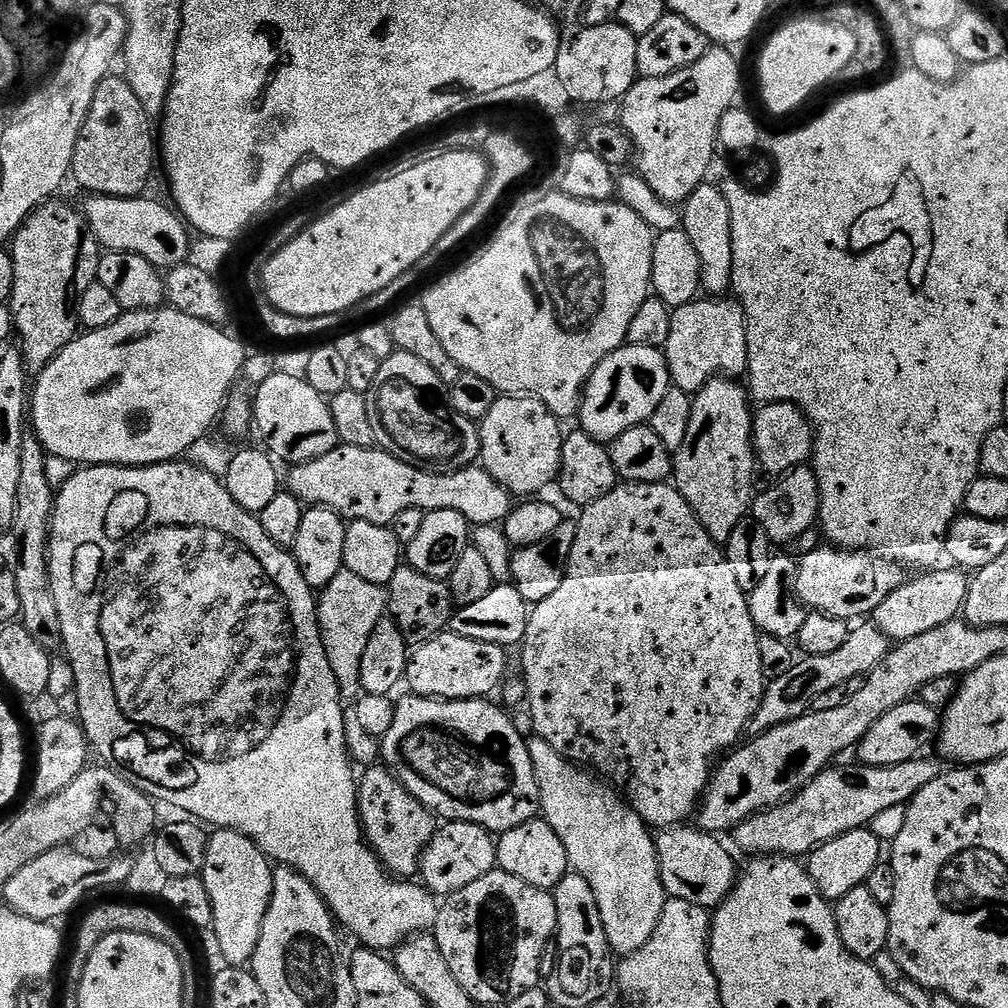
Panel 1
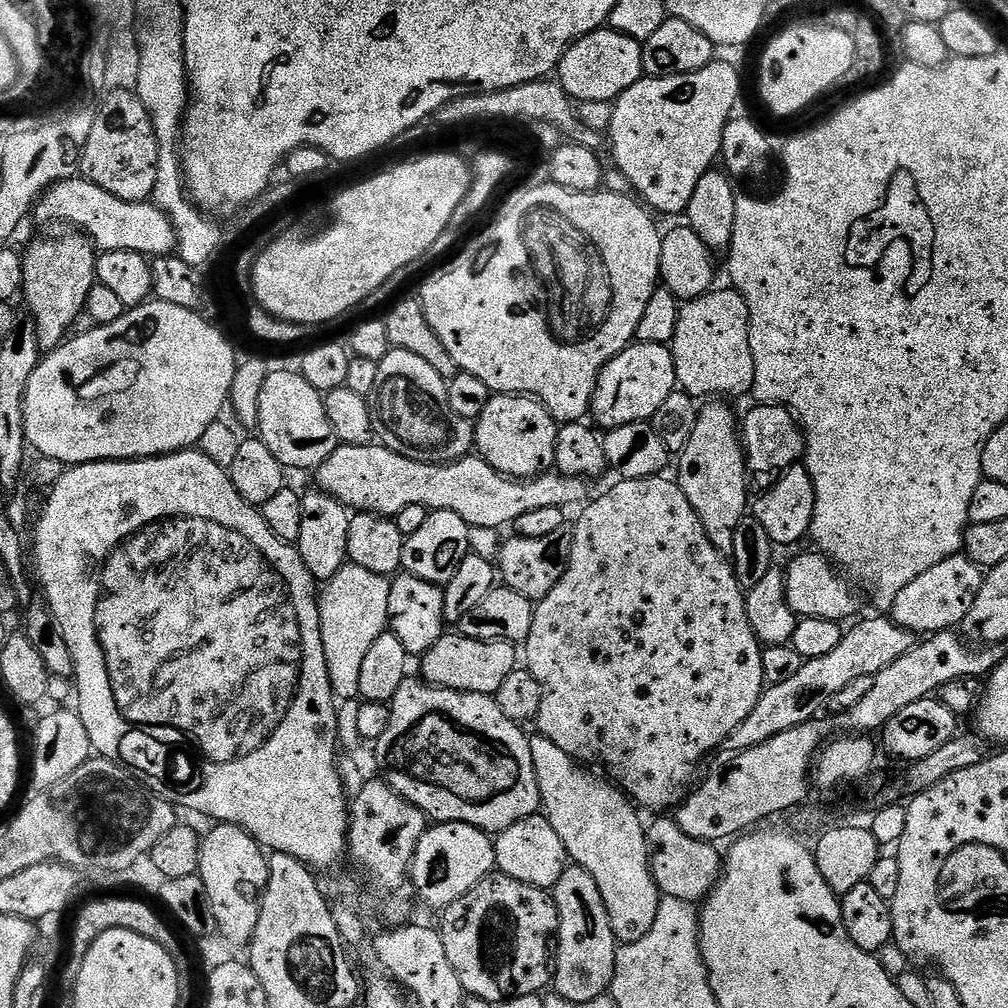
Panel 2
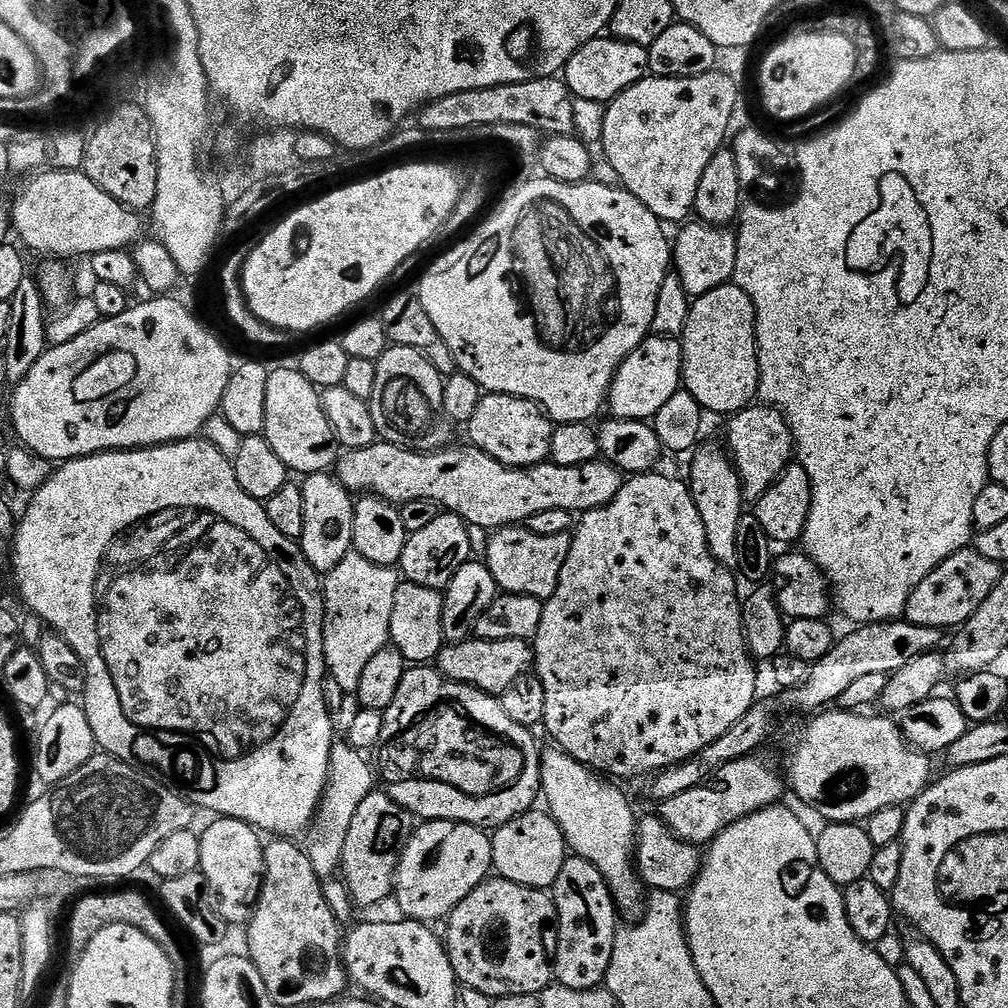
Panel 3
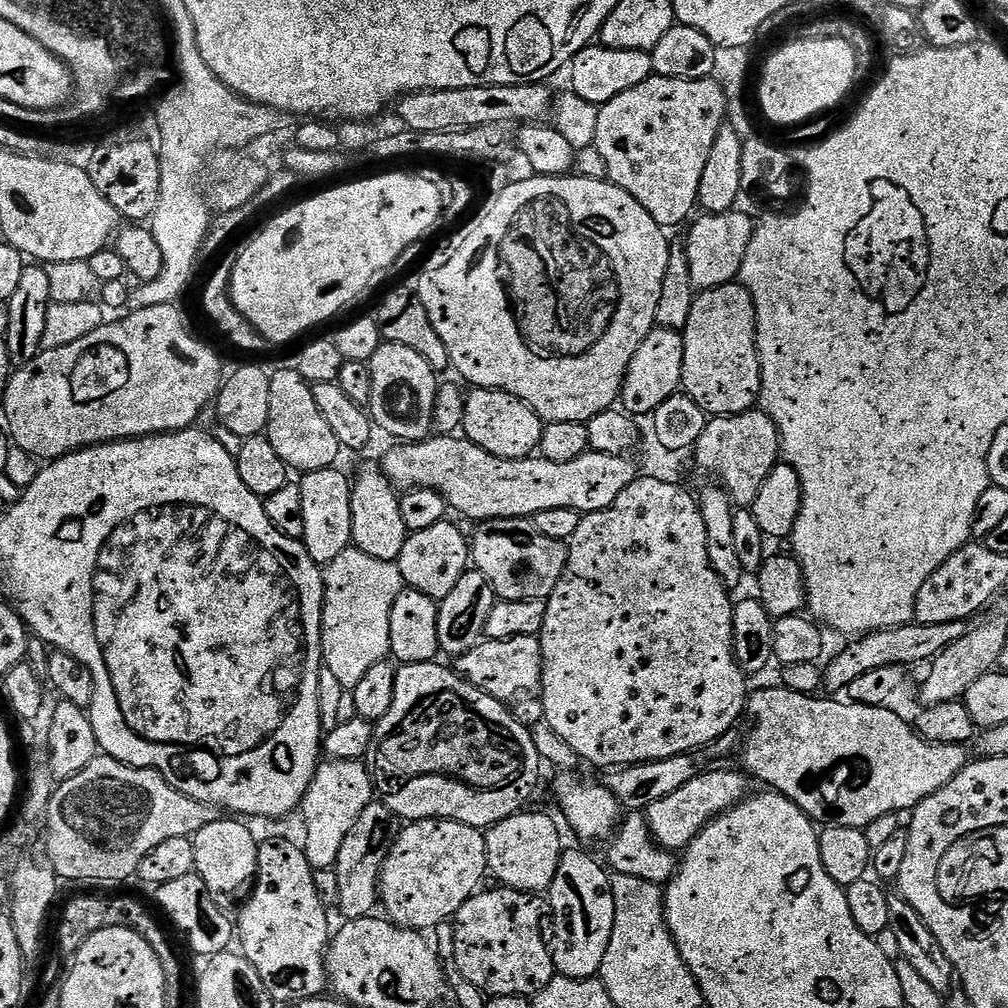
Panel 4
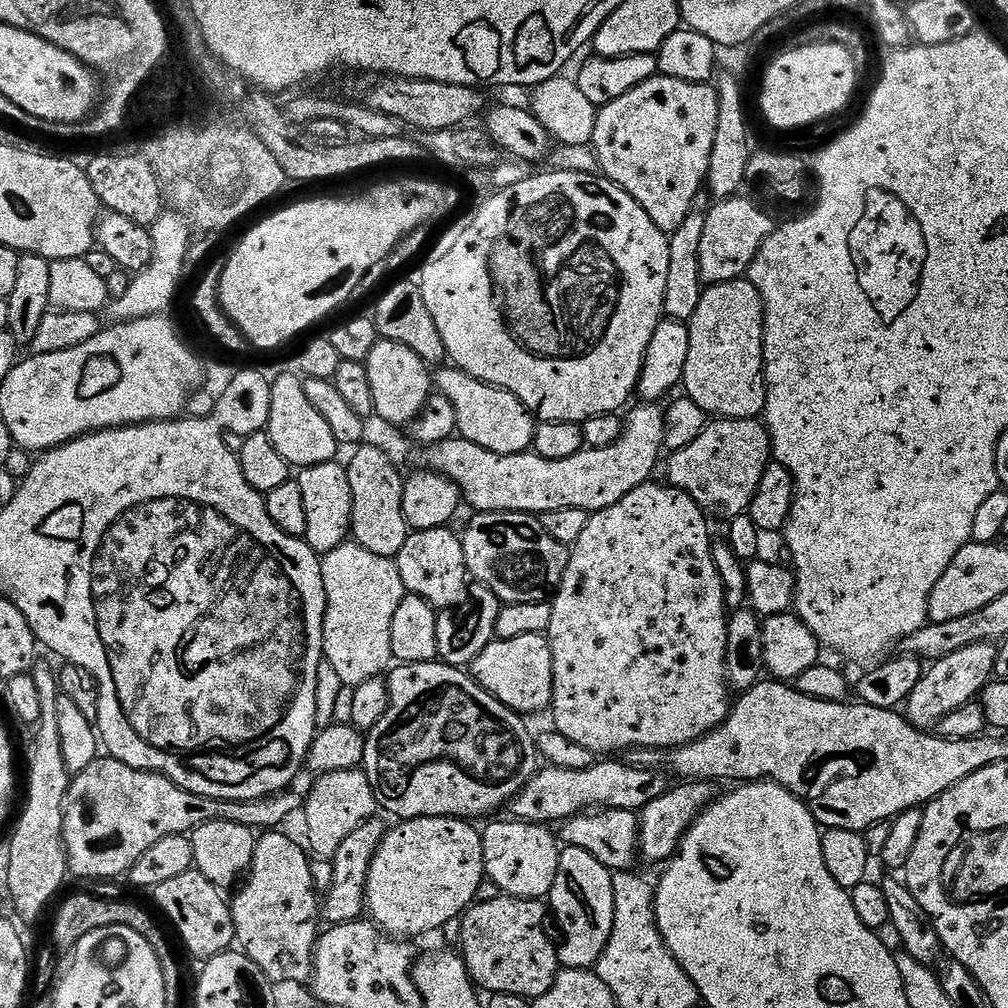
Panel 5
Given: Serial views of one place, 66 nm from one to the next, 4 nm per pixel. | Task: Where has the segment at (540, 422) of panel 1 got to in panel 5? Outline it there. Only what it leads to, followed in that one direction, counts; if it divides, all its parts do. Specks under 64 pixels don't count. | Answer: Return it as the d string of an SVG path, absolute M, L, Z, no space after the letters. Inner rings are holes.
M455 366L441 367L435 373L434 388L439 395L454 402L454 414L458 414L456 430L459 439L469 440L474 442L474 446L482 446L482 450L503 456L522 454L531 449L538 421L514 394L492 384L483 384Z

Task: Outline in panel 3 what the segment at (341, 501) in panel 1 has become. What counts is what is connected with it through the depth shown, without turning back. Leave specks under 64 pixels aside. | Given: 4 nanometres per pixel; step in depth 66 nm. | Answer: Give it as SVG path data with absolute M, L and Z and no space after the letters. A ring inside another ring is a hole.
M377 442L362 450L345 451L335 465L334 475L353 494L380 496L389 504L397 506L411 500L429 500L445 513L461 516L465 524L473 529L488 528L487 530L523 525L534 514L542 514L542 510L566 510L573 514L592 512L613 500L622 483L620 471L607 462L593 462L580 468L558 466L551 462L536 464L532 468L507 468L482 450L471 446L456 447L440 448L436 452L412 452L409 448L399 448L396 444Z

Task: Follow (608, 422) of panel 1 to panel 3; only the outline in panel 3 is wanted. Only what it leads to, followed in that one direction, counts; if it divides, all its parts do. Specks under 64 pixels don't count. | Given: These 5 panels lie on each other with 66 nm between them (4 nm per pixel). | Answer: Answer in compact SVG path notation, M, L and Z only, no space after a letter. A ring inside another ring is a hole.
M649 335L643 340L631 354L622 362L622 366L616 371L616 377L612 379L612 385L608 391L606 408L617 420L647 420L651 421L662 410L667 400L674 398L676 392L682 388L682 350L679 339L671 336Z

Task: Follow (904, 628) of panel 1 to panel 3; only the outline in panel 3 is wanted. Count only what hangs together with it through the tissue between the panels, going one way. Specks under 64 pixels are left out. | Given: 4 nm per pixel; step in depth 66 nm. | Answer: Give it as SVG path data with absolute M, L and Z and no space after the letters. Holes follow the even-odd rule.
M975 547L963 548L955 552L946 562L942 562L929 576L922 578L910 594L906 602L903 619L914 626L930 626L941 630L955 630L964 624L982 606L982 602L990 596L990 590L1000 581L1002 566L998 562L990 562L990 558L982 558Z

